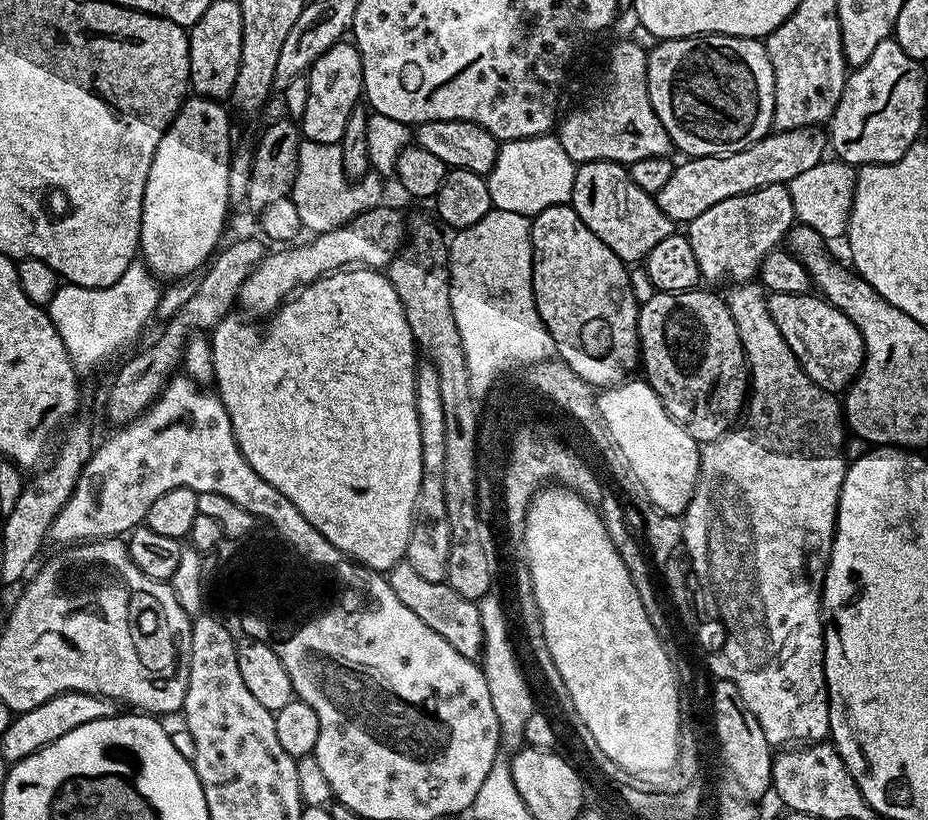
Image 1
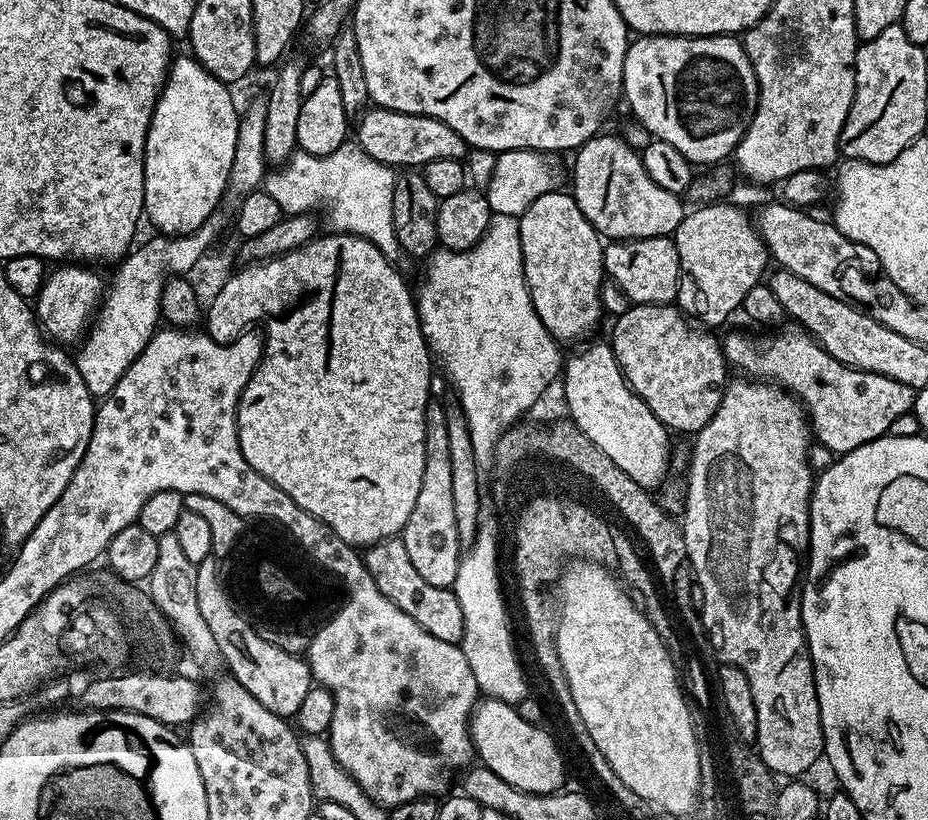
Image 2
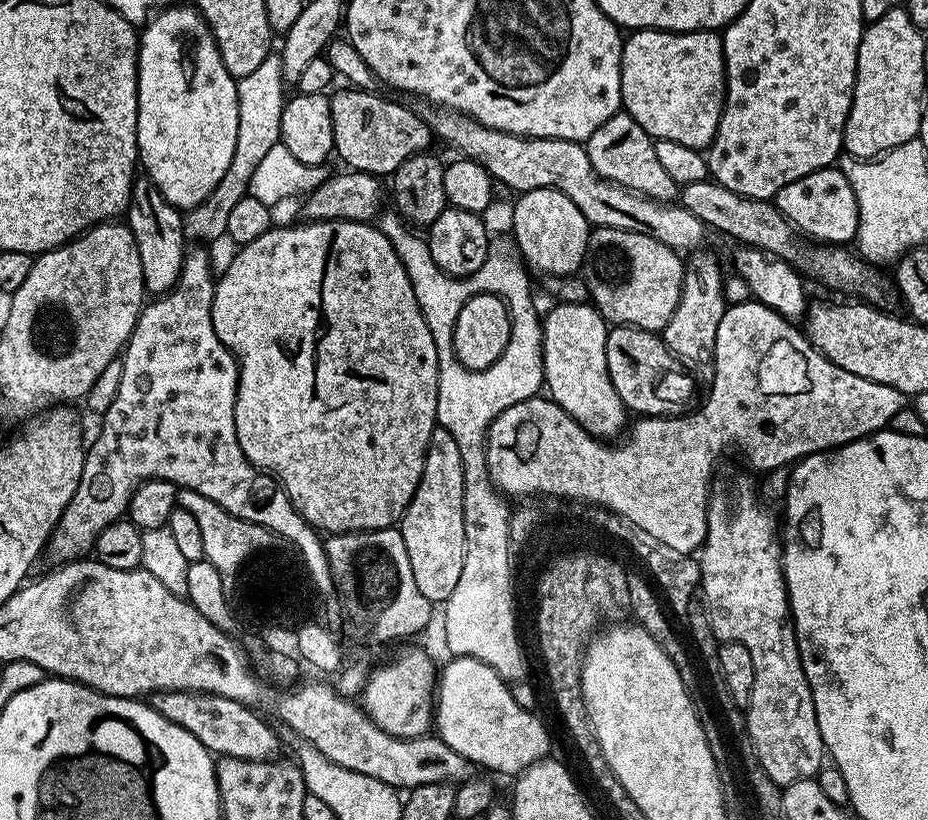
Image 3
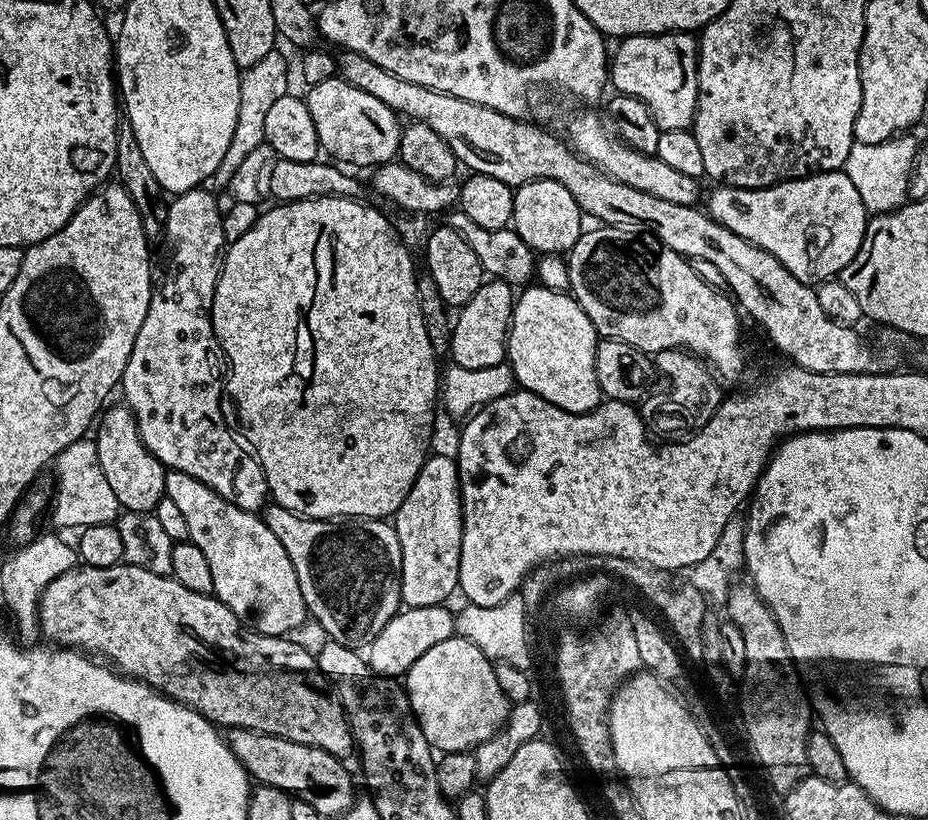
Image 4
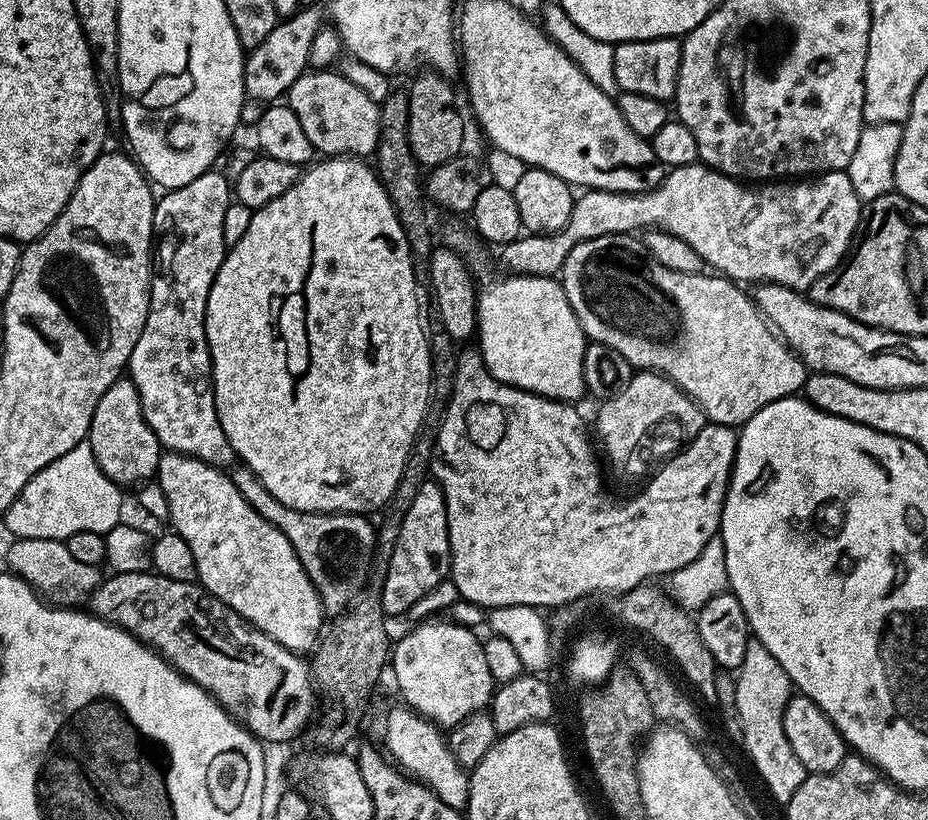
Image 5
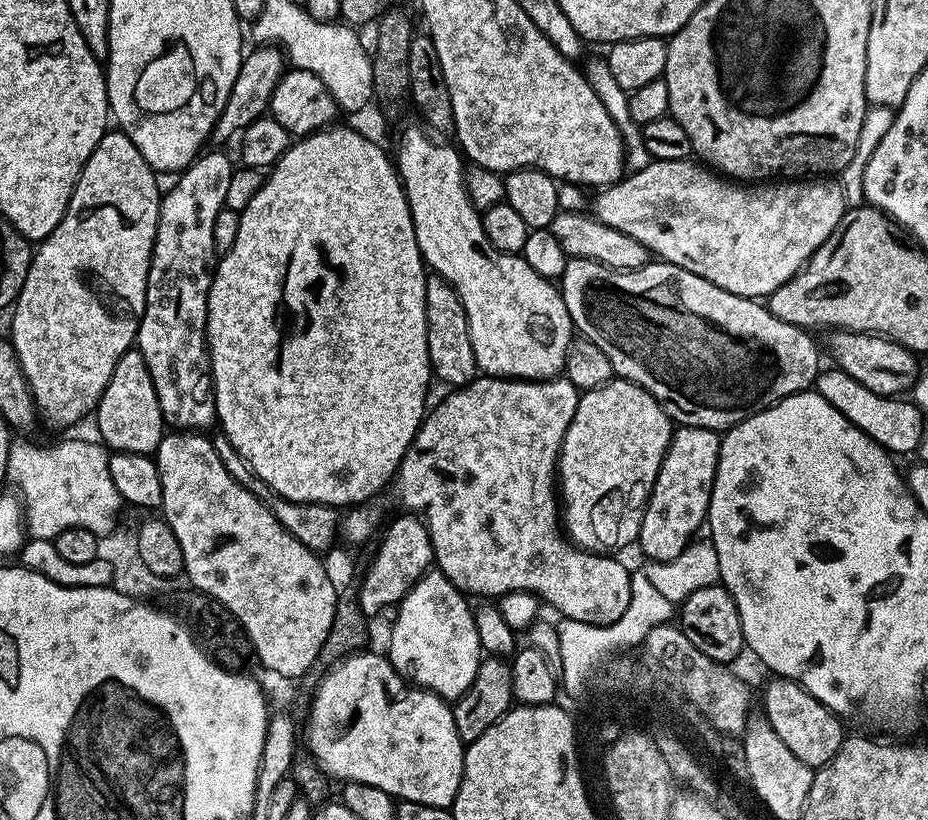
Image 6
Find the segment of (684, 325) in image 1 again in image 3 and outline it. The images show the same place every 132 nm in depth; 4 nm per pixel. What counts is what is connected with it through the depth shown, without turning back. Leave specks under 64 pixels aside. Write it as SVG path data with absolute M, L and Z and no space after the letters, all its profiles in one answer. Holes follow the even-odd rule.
M627 326L609 327L606 366L614 390L618 390L618 398L622 398L625 409L632 411L633 408L640 412L636 414L641 417L675 416L689 407L687 404L692 400L693 377L674 363L672 353L655 332Z

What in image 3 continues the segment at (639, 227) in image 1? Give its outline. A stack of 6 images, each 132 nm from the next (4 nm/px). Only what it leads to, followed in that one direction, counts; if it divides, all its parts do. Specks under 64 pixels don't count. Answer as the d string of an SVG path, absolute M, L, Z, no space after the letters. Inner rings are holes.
M623 110L616 112L586 142L588 157L592 163L592 169L608 180L611 184L621 184L631 192L638 192L642 196L648 196L651 200L672 202L677 199L678 185L670 174L658 163L658 154L654 154L656 141L634 122L634 118Z

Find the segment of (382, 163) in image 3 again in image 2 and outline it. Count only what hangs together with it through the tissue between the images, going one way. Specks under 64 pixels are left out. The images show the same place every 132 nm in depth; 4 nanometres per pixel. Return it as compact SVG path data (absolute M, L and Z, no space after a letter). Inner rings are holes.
M372 106L359 117L359 120L360 129L357 132L355 129L354 132L358 146L366 154L370 154L370 158L389 166L404 164L400 166L412 170L417 166L423 166L442 158L463 161L464 155L469 155L470 152L464 139L454 130L450 130L450 126L446 126L446 122L442 122L438 118L406 114L389 108Z

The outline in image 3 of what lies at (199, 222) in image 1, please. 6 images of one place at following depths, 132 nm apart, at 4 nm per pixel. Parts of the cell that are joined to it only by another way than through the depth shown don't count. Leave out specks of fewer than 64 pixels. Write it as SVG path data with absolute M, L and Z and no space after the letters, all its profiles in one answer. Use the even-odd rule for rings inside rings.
M173 6L157 11L143 25L138 39L140 41L140 55L136 69L136 73L138 74L138 130L136 131L138 142L136 143L136 151L138 153L139 163L142 165L147 178L161 192L166 202L179 210L186 210L186 208L199 209L211 192L216 189L218 182L222 182L222 174L226 174L226 169L230 166L230 162L234 158L234 146L238 143L237 77L232 76L226 70L226 66L222 66L222 58L218 54L218 46L214 42L212 32L208 29L208 23L196 11L195 7L179 8L179 6Z

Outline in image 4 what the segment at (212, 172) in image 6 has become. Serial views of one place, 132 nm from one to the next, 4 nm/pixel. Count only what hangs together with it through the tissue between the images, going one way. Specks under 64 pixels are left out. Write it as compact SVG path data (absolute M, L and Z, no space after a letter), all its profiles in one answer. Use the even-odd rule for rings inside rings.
M204 186L191 188L189 192L179 193L173 199L176 201L167 205L168 220L162 236L172 243L172 253L168 256L164 281L155 285L150 310L146 310L146 322L142 322L142 330L138 330L130 362L126 362L122 389L146 450L163 462L165 468L190 474L190 478L198 478L198 482L210 486L210 490L226 498L226 502L247 512L259 513L270 500L266 474L255 455L239 439L236 441L232 437L220 409L222 369L226 361L212 329L211 314L226 241L222 234L222 208L216 205L211 194Z

